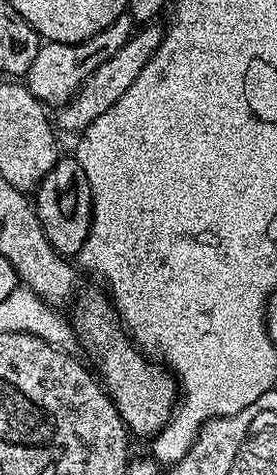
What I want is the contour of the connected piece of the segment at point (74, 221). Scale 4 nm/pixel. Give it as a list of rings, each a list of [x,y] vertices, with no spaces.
[[[75,157],[58,158],[51,173],[43,177],[35,192],[35,210],[43,233],[53,248],[66,257],[80,256],[93,224],[93,194],[87,173],[83,173],[83,165],[79,165]]]

